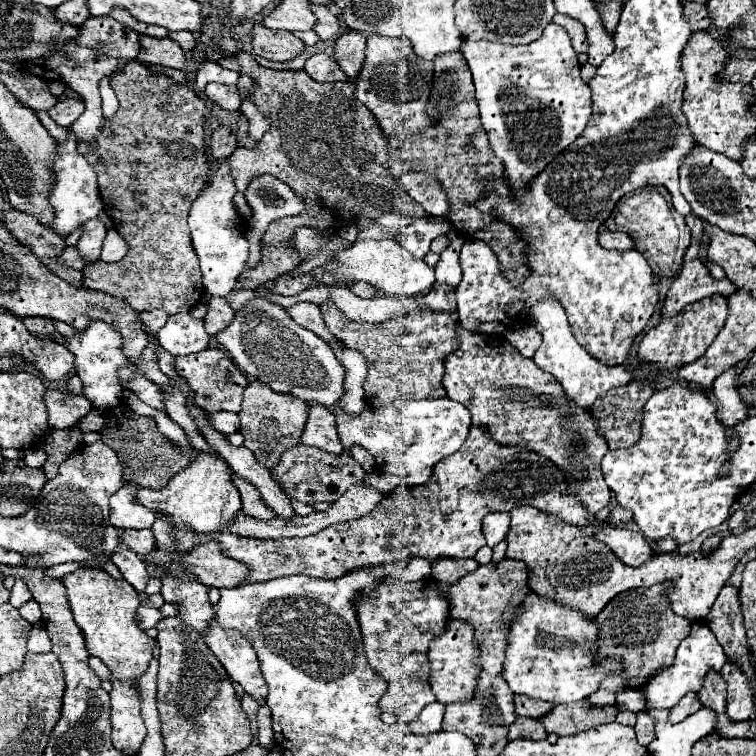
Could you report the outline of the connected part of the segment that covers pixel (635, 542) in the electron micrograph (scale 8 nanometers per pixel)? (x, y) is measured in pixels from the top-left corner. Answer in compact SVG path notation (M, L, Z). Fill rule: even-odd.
M603 528L595 536L595 540L607 544L611 552L627 566L635 568L641 566L645 560L651 558L651 546L641 532L619 530L619 528Z

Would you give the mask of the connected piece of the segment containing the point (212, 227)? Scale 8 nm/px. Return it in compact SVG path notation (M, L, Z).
M221 162L219 170L215 172L209 186L201 190L201 194L195 198L189 210L189 228L193 238L193 248L201 262L203 272L203 286L211 296L227 296L231 292L231 286L235 286L243 264L247 260L247 240L243 236L245 222L239 220L239 214L231 206L231 198L235 196L237 188L231 178L231 170L227 162Z

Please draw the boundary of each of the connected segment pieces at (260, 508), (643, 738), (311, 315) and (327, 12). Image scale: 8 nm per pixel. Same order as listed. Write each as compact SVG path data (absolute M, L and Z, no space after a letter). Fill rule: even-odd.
M233 474L233 482L241 494L241 500L243 500L243 512L253 516L253 518L259 518L259 520L271 520L275 514L273 510L269 510L269 506L265 506L263 498L257 494L257 488L241 478L237 478L237 474Z
M645 710L636 713L635 734L641 746L649 746L655 738L655 720Z
M299 302L295 306L289 308L289 316L297 318L297 324L301 324L303 328L315 332L319 338L323 338L331 348L335 346L337 348L337 338L333 334L329 334L327 326L323 324L323 318L321 318L320 307L317 304L311 304L311 302Z
M313 4L311 8L313 8L315 16L317 16L317 24L315 24L315 28L313 28L313 30L317 32L317 36L319 36L321 40L325 40L325 42L337 40L337 38L341 36L341 24L339 24L337 14L333 14L333 10L327 8L327 6L317 6L317 4Z

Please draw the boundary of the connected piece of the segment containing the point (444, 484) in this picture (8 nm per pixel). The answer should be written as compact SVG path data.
M471 426L465 444L449 458L437 462L433 478L425 486L401 484L365 518L329 526L315 536L305 538L259 540L221 532L213 534L213 538L219 540L223 554L249 564L249 582L267 582L295 574L339 578L353 568L407 562L413 556L427 560L439 556L473 558L475 552L485 546L485 536L481 532L485 514L509 512L517 504L529 504L545 514L563 518L567 524L595 524L595 518L583 510L581 502L569 496L565 478L553 462L529 450L501 446L489 438L487 430Z

